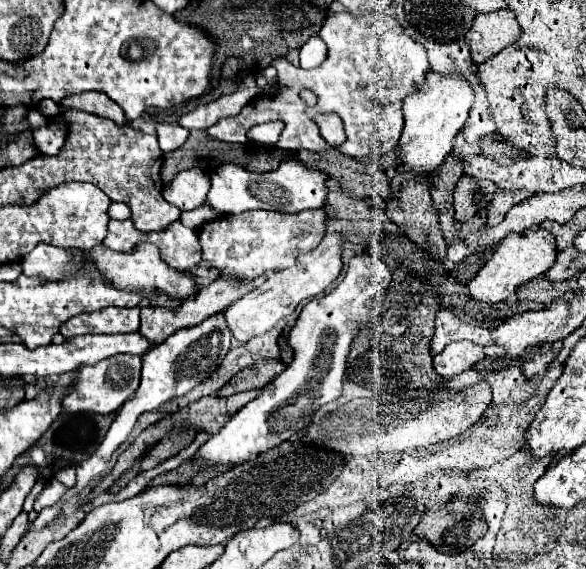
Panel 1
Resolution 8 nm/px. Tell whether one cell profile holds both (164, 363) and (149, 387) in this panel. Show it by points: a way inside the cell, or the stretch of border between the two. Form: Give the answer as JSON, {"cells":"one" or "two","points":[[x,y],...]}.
{"cells":"one","points":[[150,387]]}

